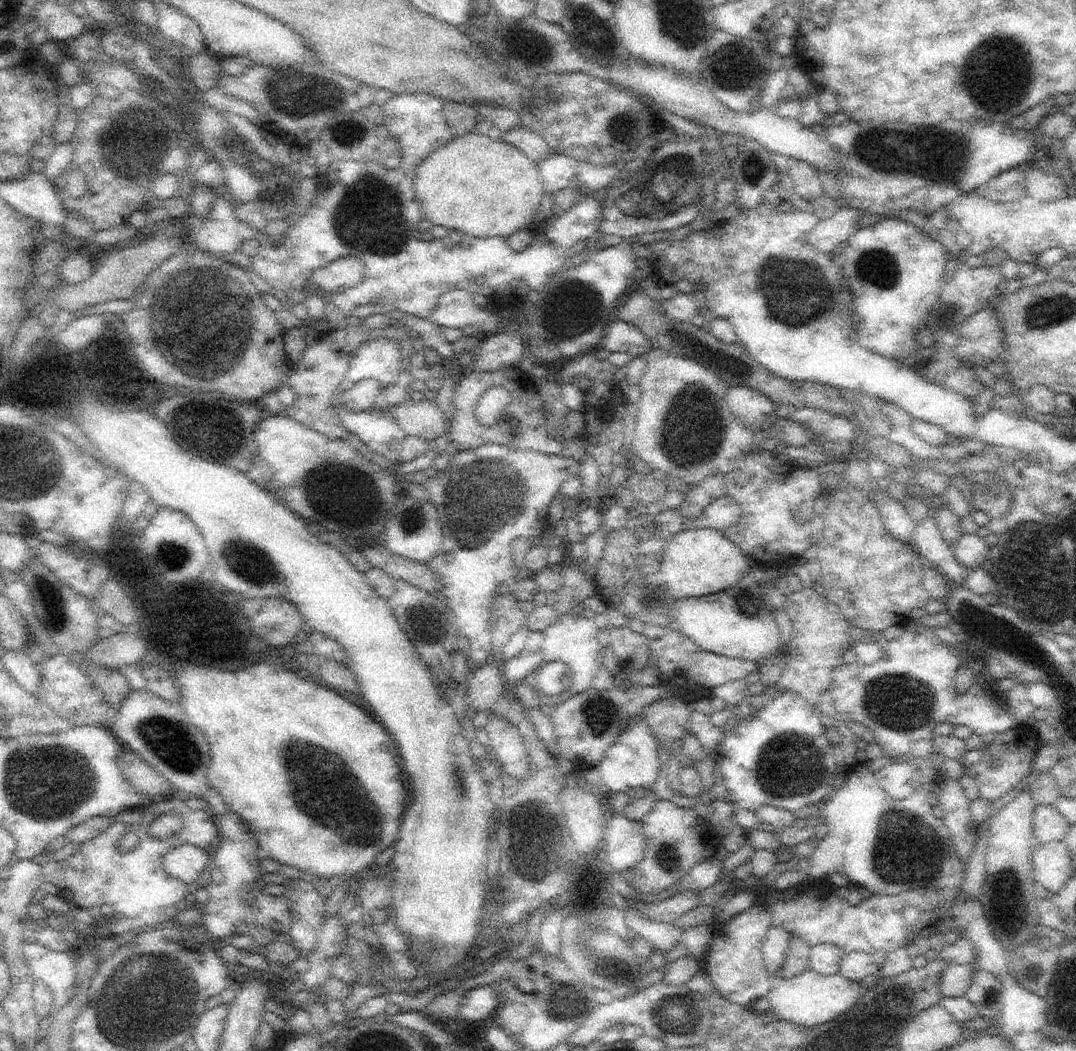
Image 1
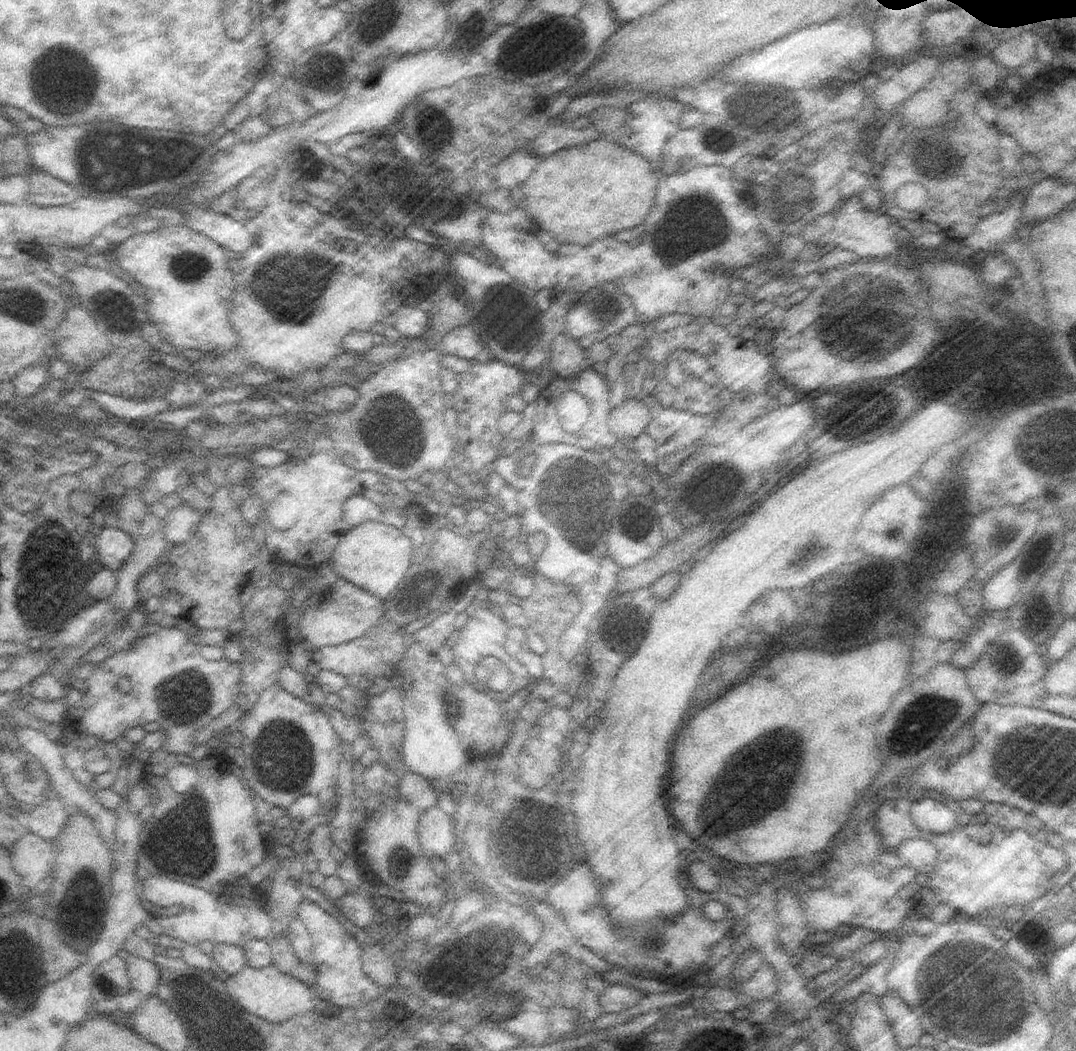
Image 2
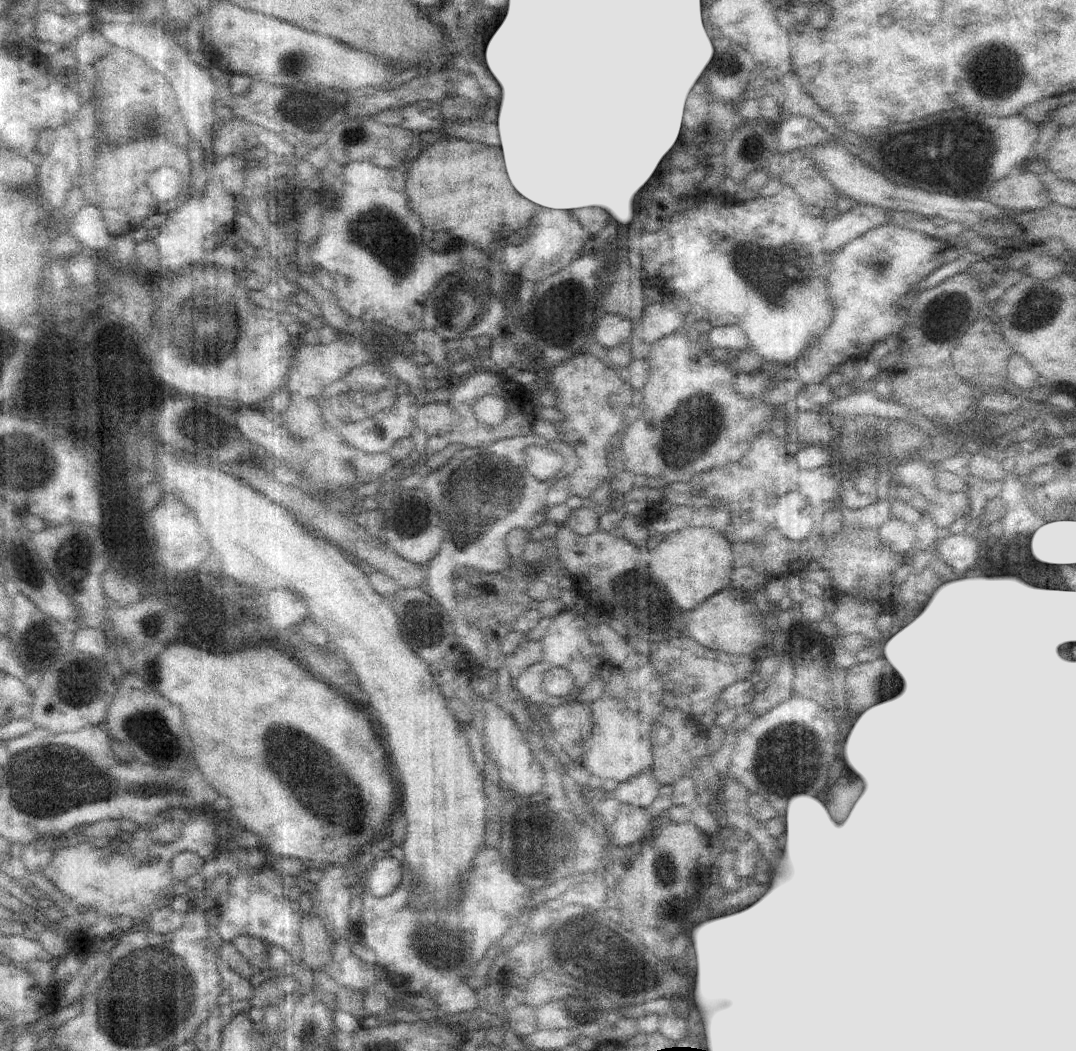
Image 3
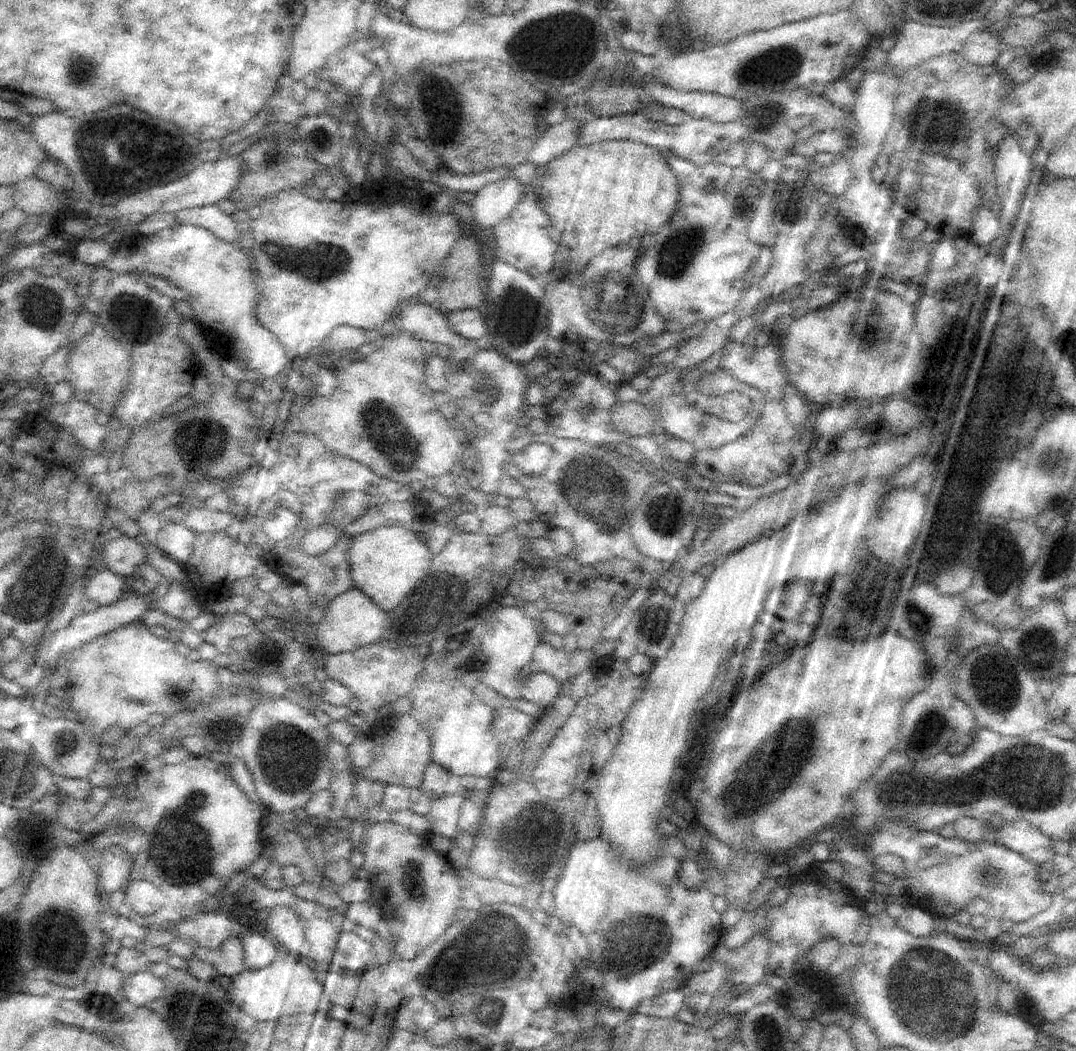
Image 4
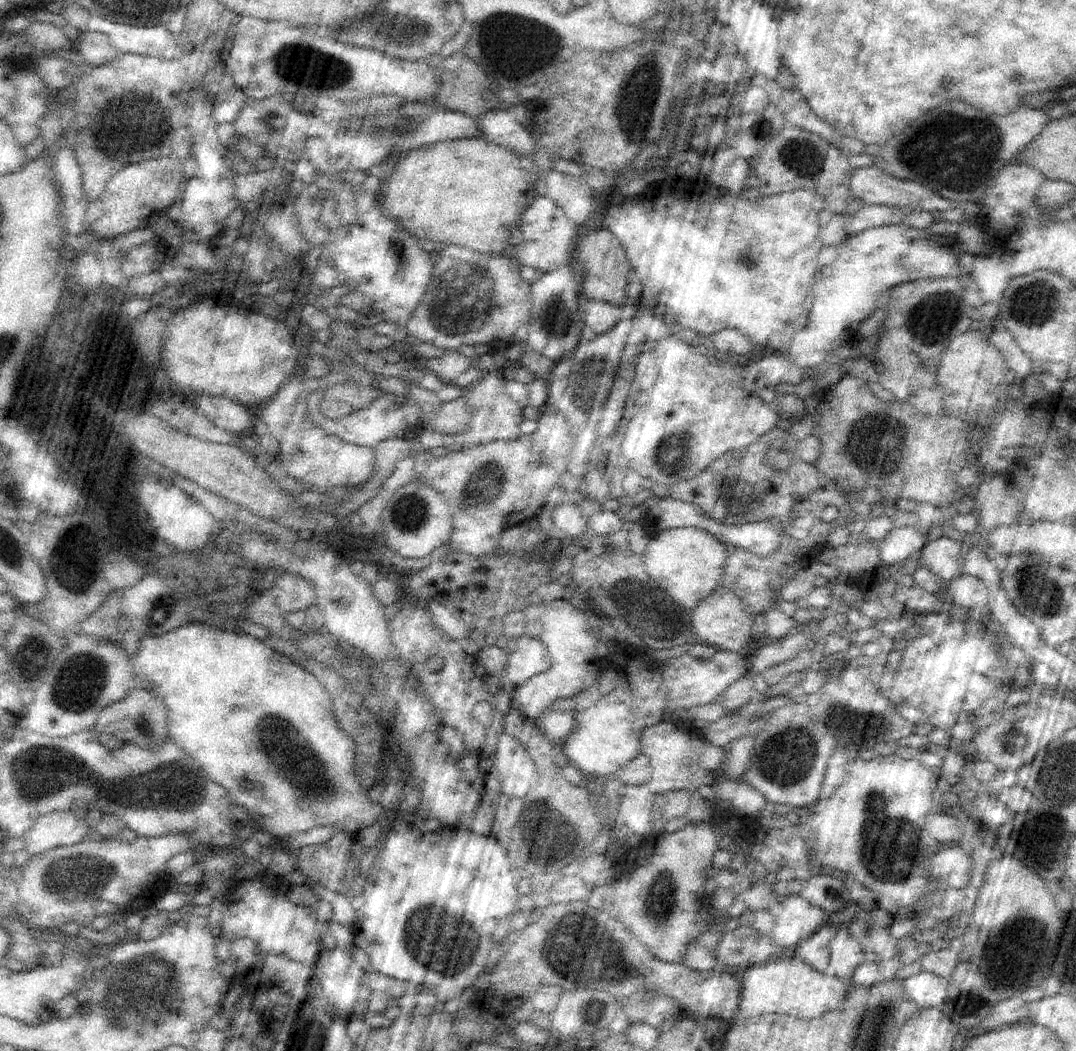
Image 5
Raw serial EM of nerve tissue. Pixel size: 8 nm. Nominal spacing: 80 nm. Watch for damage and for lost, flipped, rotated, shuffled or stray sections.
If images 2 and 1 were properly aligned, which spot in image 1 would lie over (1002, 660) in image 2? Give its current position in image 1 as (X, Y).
(78, 683)

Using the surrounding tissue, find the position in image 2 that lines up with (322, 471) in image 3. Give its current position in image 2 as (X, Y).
(730, 466)

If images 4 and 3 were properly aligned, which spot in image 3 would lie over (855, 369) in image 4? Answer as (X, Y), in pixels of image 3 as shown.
(220, 369)

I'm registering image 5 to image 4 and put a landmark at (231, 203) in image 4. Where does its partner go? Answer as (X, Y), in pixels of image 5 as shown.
(844, 203)

